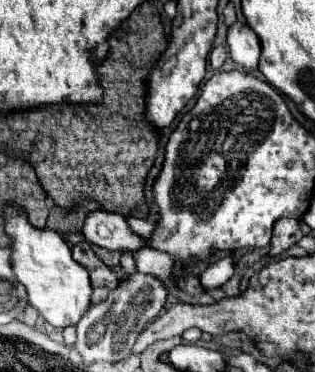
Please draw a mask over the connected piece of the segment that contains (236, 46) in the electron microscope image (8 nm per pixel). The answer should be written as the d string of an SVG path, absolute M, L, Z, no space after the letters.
M233 23L227 31L227 43L229 43L231 57L237 65L245 69L257 69L259 55L261 55L261 43L249 25Z

